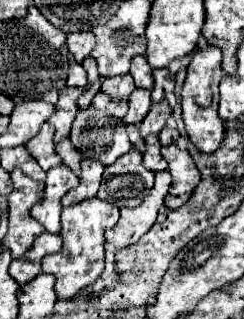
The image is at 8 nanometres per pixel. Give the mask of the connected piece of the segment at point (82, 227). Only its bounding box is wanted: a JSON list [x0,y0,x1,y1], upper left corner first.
[42,197,118,299]

